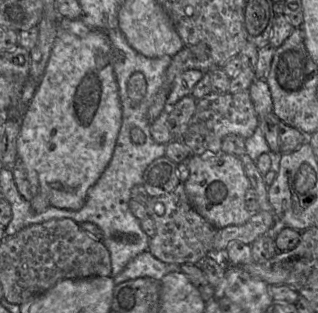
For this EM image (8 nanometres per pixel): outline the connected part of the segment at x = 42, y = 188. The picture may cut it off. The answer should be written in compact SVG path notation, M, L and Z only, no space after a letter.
M57 24L44 74L19 124L17 156L24 165L30 184L38 187L38 192L47 197L50 206L80 210L85 204L89 188L108 166L122 124L122 106L113 69L112 50L105 33L91 30L85 35L76 35Z

